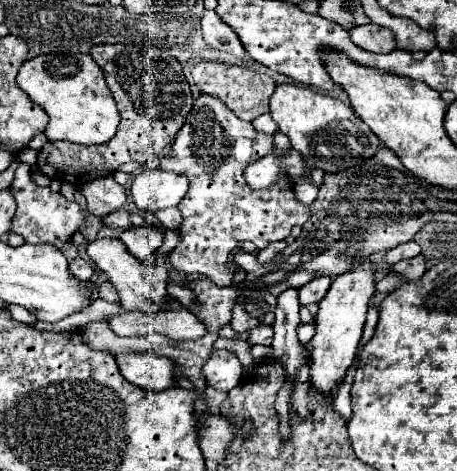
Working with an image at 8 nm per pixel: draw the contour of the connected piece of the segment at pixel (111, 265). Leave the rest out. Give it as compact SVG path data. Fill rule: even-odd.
M167 229L163 244L157 253L159 255L155 258L154 267L148 267L146 263L142 263L140 259L132 257L132 253L126 251L126 245L120 239L96 239L88 245L88 257L98 265L98 269L102 269L112 285L116 287L116 291L120 293L120 303L128 309L128 311L144 311L148 315L156 315L158 311L164 309L164 297L166 297L166 281L168 281L168 269L164 267L166 253L171 252L179 243L180 238L177 231ZM159 257L164 257L159 260Z

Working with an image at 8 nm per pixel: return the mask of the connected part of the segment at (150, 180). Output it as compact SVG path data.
M150 169L132 181L130 195L140 211L158 211L176 207L186 195L188 181L182 175Z

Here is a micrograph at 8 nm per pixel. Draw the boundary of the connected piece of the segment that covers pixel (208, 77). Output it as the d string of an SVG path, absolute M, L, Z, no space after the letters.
M212 61L198 63L192 69L192 77L194 77L194 83L198 85L198 89L202 93L210 93L210 95L220 97L228 105L228 109L232 109L236 113L236 117L240 117L244 121L252 121L258 115L268 113L268 99L276 89L274 79L268 75L250 71L250 69L244 69L238 65L230 65L230 69L228 69L228 65L212 63Z

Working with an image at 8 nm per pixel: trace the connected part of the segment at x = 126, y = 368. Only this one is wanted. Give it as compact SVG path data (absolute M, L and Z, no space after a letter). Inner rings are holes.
M128 353L116 357L120 373L126 381L146 391L166 391L178 387L174 363L156 353Z

